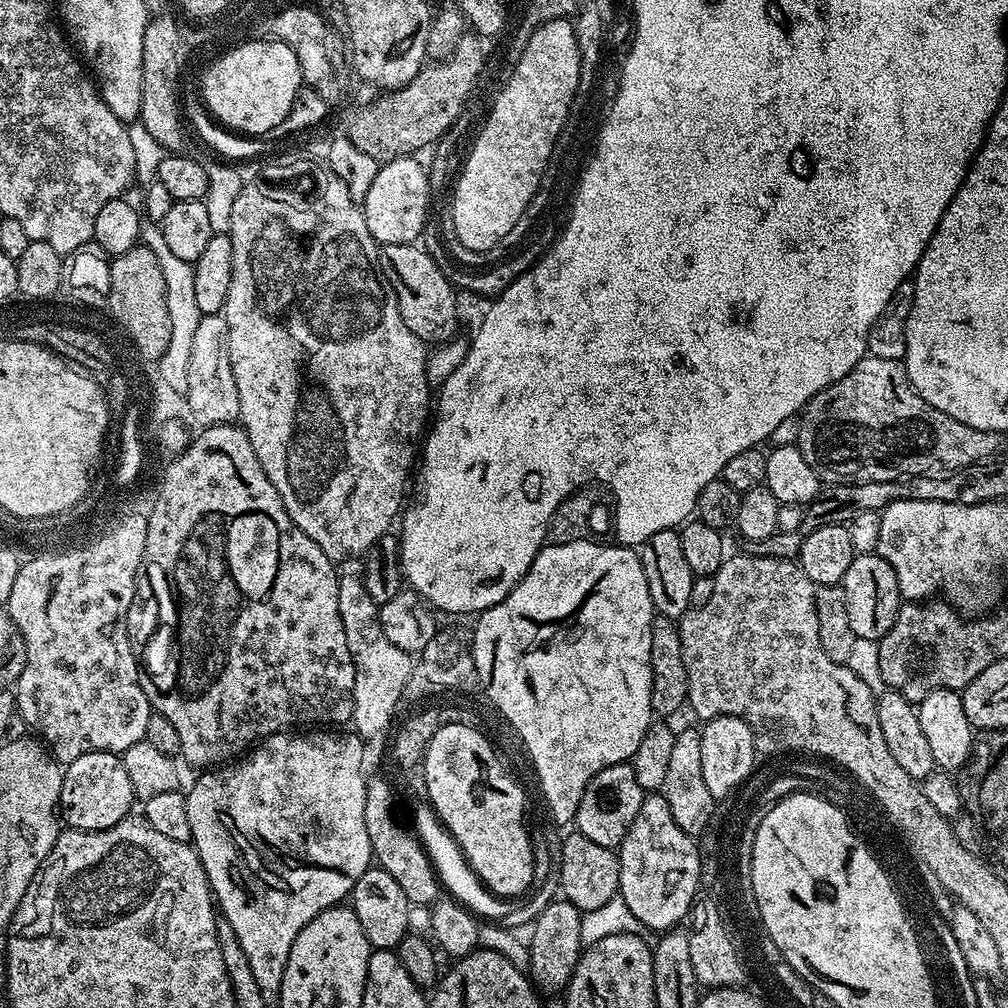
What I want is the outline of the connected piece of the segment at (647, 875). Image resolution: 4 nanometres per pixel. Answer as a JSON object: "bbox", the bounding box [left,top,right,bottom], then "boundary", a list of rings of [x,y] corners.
{"bbox":[618,794,700,934],"boundary":[[[663,794],[645,795],[638,815],[618,849],[620,891],[618,895],[630,906],[630,914],[644,930],[663,934],[677,927],[680,919],[692,911],[700,885],[700,850],[697,841],[674,822]]]}

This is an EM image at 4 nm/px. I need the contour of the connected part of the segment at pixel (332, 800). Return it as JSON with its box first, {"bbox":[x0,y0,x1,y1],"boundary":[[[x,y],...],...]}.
{"bbox":[186,730,374,994],"boundary":[[[312,730],[309,736],[292,736],[296,734],[277,734],[275,736],[269,736],[259,746],[253,747],[251,751],[247,753],[248,760],[241,759],[241,764],[233,763],[231,766],[221,767],[219,770],[208,770],[192,784],[192,789],[187,789],[186,795],[188,801],[186,802],[186,814],[190,814],[190,830],[192,831],[192,844],[195,847],[196,852],[200,856],[202,866],[206,870],[208,875],[208,887],[212,889],[212,895],[215,903],[218,905],[219,911],[226,918],[226,922],[230,922],[231,929],[234,930],[235,937],[238,938],[238,942],[242,942],[242,951],[245,952],[246,958],[250,961],[250,970],[254,970],[254,978],[260,983],[261,989],[268,994],[279,993],[282,986],[282,978],[284,977],[284,967],[286,962],[290,958],[290,950],[294,946],[294,942],[298,938],[298,934],[305,928],[306,925],[318,914],[322,914],[328,908],[335,908],[341,903],[340,900],[351,893],[354,882],[358,882],[358,878],[362,878],[362,874],[366,869],[373,867],[374,857],[372,854],[372,847],[370,846],[370,834],[366,834],[366,818],[364,817],[364,811],[366,810],[366,772],[362,767],[362,750],[364,749],[365,741],[361,740],[359,736],[355,734],[349,734],[349,736],[339,736],[339,731],[336,730]]]}

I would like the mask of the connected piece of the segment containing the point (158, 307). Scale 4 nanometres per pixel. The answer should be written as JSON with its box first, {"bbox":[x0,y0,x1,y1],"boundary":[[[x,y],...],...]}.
{"bbox":[107,243,170,356],"boundary":[[[143,243],[135,244],[126,254],[115,257],[110,266],[110,294],[107,311],[123,330],[132,332],[147,356],[162,356],[170,343],[170,315],[166,302],[165,279],[157,255]]]}

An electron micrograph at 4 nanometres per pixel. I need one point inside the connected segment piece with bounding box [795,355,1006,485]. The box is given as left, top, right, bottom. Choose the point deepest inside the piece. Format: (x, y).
(872, 424)

